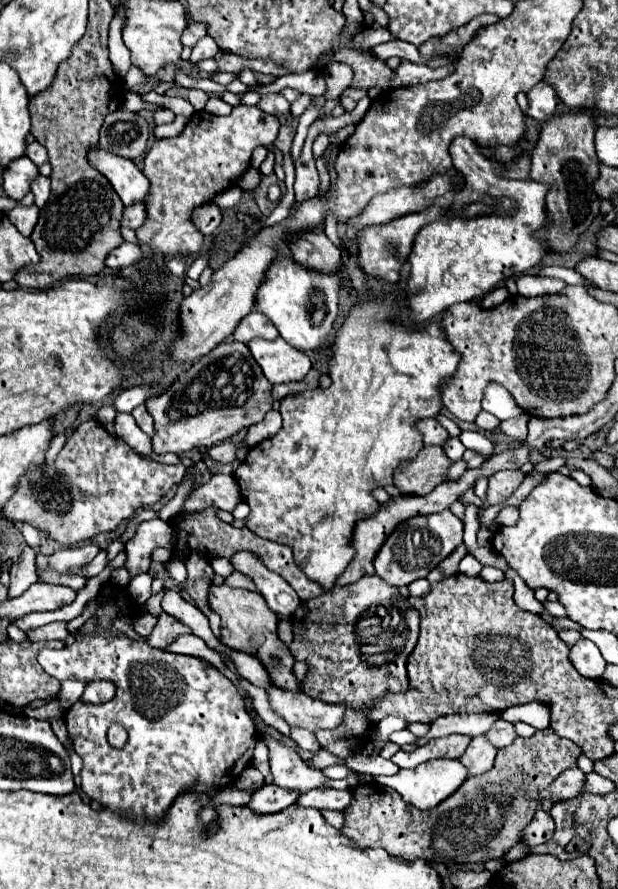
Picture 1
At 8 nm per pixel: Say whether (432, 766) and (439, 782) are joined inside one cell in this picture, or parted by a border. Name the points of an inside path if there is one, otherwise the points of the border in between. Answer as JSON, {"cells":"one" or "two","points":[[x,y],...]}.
{"cells":"one","points":[[433,774]]}

